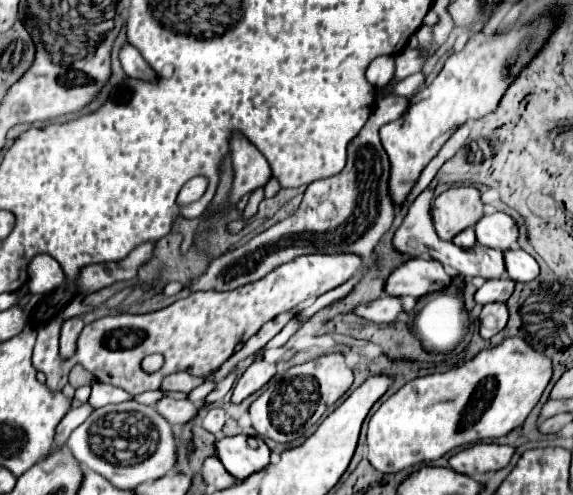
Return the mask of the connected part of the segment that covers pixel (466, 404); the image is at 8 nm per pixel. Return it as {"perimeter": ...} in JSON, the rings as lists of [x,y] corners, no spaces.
{"perimeter":[[[511,336],[493,348],[481,350],[475,358],[467,360],[459,368],[447,370],[443,374],[427,374],[415,378],[397,390],[387,402],[383,402],[381,408],[371,416],[367,430],[367,460],[379,472],[399,472],[421,462],[433,462],[457,446],[505,436],[525,422],[525,418],[539,402],[543,390],[547,388],[551,376],[551,358],[533,350],[521,336]]]}

